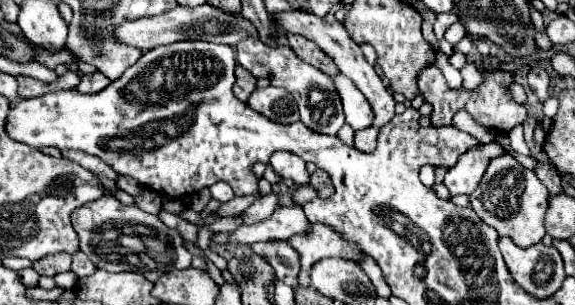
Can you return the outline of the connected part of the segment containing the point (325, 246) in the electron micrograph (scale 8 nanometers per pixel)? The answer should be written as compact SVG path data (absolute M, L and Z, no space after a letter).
M312 223L310 231L306 235L294 235L290 239L290 245L300 253L301 270L299 273L299 285L310 285L310 270L318 259L324 257L340 257L350 261L360 261L366 257L364 251L358 251L358 247L350 247L334 227L326 227L322 223Z

